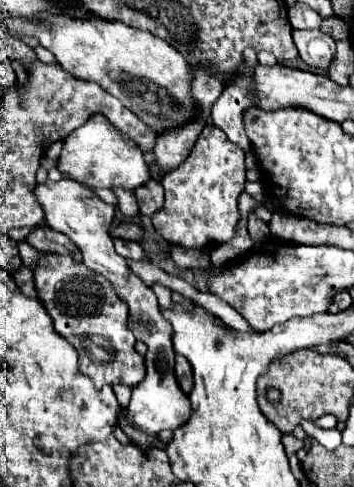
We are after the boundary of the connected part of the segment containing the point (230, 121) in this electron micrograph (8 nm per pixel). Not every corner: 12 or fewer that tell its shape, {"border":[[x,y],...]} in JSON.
{"border":[[252,48],[244,50],[246,76],[224,88],[212,104],[212,124],[250,152],[242,114],[254,106]]}

